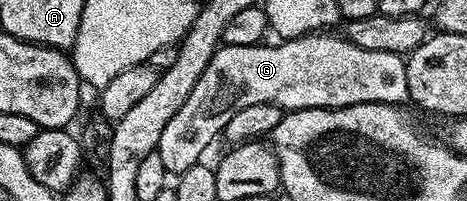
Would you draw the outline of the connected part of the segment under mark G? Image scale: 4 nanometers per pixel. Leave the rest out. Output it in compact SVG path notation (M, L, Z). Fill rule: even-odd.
M316 32L304 34L299 38L284 39L277 46L268 44L222 45L215 51L201 80L197 80L192 92L181 104L176 115L165 124L158 141L158 156L165 163L168 175L178 176L200 163L201 155L211 142L222 135L225 125L233 118L234 113L251 104L274 103L279 109L311 110L313 107L335 109L359 103L389 103L402 105L410 99L408 92L408 70L406 59L393 52L376 52L357 45L333 32Z

